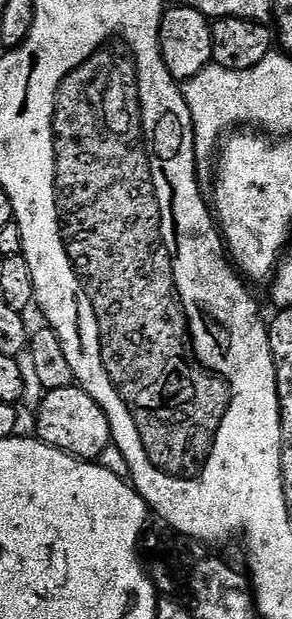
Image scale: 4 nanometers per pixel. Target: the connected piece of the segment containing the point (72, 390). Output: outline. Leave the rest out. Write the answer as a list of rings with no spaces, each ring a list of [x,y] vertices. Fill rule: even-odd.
[[[77,384],[68,388],[48,390],[41,396],[43,398],[38,406],[38,431],[36,431],[38,441],[74,458],[101,459],[104,448],[112,445],[112,439],[108,416],[104,416],[100,404],[96,404],[96,400],[92,400],[92,396],[88,396],[88,392]]]

